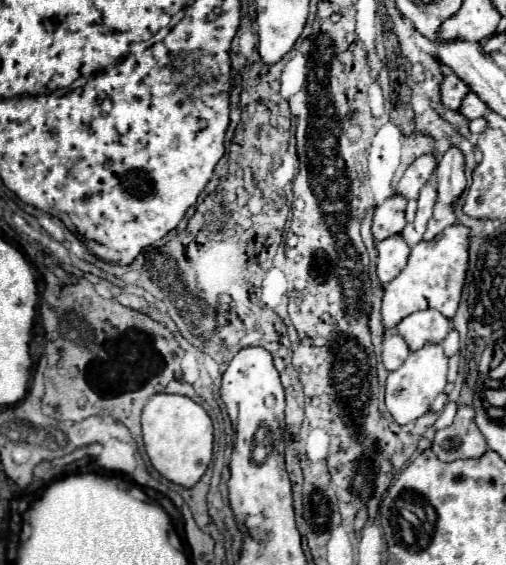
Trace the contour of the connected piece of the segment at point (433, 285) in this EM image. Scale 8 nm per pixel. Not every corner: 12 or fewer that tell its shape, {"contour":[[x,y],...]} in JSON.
{"contour":[[456,223],[412,247],[384,285],[384,329],[460,303],[470,229]]}

